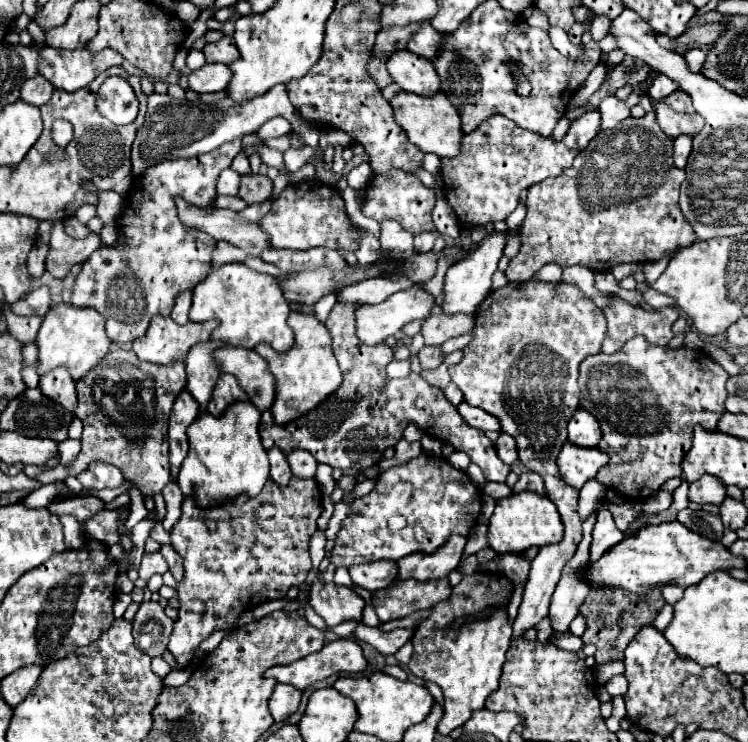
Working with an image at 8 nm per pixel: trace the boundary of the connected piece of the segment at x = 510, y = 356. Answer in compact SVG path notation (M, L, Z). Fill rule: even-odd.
M534 278L528 282L508 282L504 288L492 290L486 296L486 300L478 306L476 322L474 322L474 328L470 330L474 338L468 346L462 348L462 354L464 354L462 360L458 364L448 366L450 378L462 390L464 400L470 406L478 406L488 414L496 416L500 420L502 432L510 434L516 440L520 462L528 470L544 478L548 498L556 504L564 524L564 540L558 544L548 544L540 548L538 556L532 560L528 582L524 586L524 598L518 608L518 616L512 624L514 628L512 640L522 638L526 630L534 628L542 618L548 616L550 596L554 594L562 568L568 564L568 558L572 558L572 554L576 552L576 546L582 538L582 520L578 516L578 490L574 490L572 486L566 486L560 480L556 456L560 452L560 446L566 442L566 424L580 404L580 388L576 384L578 366L586 356L600 352L600 346L606 338L606 330L608 328L606 328L604 312L576 284L540 282Z

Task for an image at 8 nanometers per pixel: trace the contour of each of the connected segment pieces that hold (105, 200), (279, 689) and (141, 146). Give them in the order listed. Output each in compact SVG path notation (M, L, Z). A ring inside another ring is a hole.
M100 192L100 202L96 208L102 224L110 224L120 218L124 210L124 200L116 192Z
M276 684L274 692L270 696L270 702L268 702L274 722L284 722L288 716L292 716L298 710L300 696L302 696L300 690L292 688L288 684Z
M274 86L262 96L256 96L244 104L232 104L230 100L220 100L216 104L192 104L186 100L176 100L168 94L152 94L148 96L148 110L144 116L144 126L136 132L132 144L132 174L140 176L148 166L154 166L162 160L176 160L176 158L192 158L202 152L210 152L220 148L224 142L244 138L246 134L258 132L258 128L274 118L284 116L294 126L294 132L300 134L304 144L316 150L316 156L322 158L318 150L318 128L300 118L294 106L288 100L286 86ZM248 126L248 128L246 128Z

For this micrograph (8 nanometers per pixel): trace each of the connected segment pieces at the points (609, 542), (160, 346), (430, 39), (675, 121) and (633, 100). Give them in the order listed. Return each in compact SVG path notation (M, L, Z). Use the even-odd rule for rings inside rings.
M608 502L598 510L598 520L592 530L592 543L590 546L590 562L595 562L614 544L618 544L625 536L614 522L612 512L608 512Z
M156 316L152 318L146 336L132 344L132 350L140 360L152 364L184 362L192 346L210 340L210 332L214 328L216 322L188 322L178 326L172 318Z
M424 22L420 30L412 36L408 42L408 50L414 54L420 54L428 60L434 60L438 56L438 46L442 42L442 34L430 26L430 22Z
M656 102L654 112L656 112L656 122L670 138L676 138L682 134L696 136L704 126L704 120L700 118L700 114L680 114L672 110L666 102Z
M638 90L632 92L630 100L628 102L620 102L616 100L614 96L608 96L606 100L600 102L600 114L602 114L602 124L600 124L600 132L602 130L608 130L608 128L614 128L618 122L622 122L624 118L630 116L630 108L638 104Z

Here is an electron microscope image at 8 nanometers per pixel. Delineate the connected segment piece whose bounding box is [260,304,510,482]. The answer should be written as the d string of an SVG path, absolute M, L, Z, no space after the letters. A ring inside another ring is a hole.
M336 304L324 326L332 336L332 350L344 374L344 382L330 398L296 422L278 426L274 424L270 410L264 410L260 420L260 438L266 450L270 444L278 446L286 456L292 450L308 450L318 462L324 462L332 468L366 470L382 458L382 452L388 446L394 446L402 438L406 424L414 422L424 430L424 434L430 434L440 442L466 452L470 460L480 466L488 482L506 480L510 466L498 458L494 444L482 430L476 430L462 420L458 410L444 398L440 388L430 386L418 374L384 382L386 364L390 362L392 350L384 342L376 346L358 342L354 334L354 306Z

